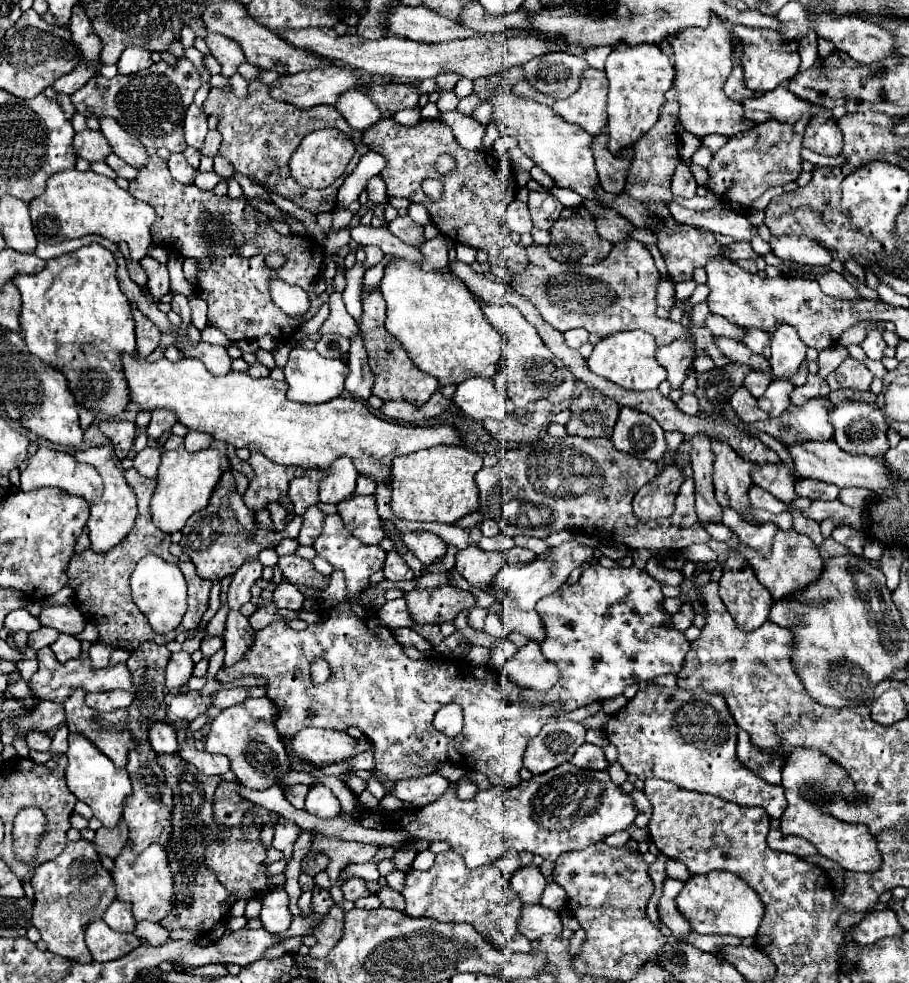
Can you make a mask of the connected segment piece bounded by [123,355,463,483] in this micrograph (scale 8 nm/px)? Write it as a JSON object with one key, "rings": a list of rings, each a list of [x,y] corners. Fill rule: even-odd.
{"rings":[[[123,355],[123,369],[131,401],[137,403],[139,409],[155,411],[169,407],[175,411],[179,423],[191,431],[209,433],[235,449],[247,447],[261,451],[275,463],[327,471],[335,459],[349,457],[355,461],[359,475],[371,477],[377,483],[389,483],[391,475],[385,475],[385,467],[391,467],[395,457],[411,455],[433,445],[463,445],[461,435],[451,425],[413,427],[385,421],[353,397],[335,397],[321,405],[293,403],[285,397],[289,389],[285,381],[273,381],[271,377],[253,379],[239,371],[215,377],[199,359],[171,363],[163,357],[157,363],[147,363],[141,357]],[[381,463],[385,463],[385,467],[381,467]]]}

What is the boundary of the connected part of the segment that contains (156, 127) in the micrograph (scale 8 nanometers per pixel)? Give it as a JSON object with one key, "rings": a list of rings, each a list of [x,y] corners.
{"rings":[[[179,59],[175,69],[165,61],[159,61],[135,75],[117,75],[113,79],[103,75],[91,77],[85,87],[71,95],[71,99],[81,115],[113,117],[125,131],[137,135],[145,147],[167,147],[171,153],[183,153],[187,147],[183,139],[183,117],[199,87],[201,77],[193,63],[189,59]]]}

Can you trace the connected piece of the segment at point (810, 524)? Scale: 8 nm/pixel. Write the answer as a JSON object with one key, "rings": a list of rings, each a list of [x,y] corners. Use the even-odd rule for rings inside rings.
{"rings":[[[793,511],[793,529],[801,535],[807,535],[809,539],[813,539],[813,543],[817,543],[817,535],[819,535],[819,545],[823,543],[823,535],[819,531],[819,523],[817,521],[811,521],[811,519],[805,519],[801,515],[801,511]],[[813,535],[813,537],[811,537]]]}

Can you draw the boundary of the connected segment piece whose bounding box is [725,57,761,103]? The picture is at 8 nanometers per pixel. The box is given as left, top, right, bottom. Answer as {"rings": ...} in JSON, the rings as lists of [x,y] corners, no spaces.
{"rings":[[[735,57],[733,63],[735,63],[735,65],[733,65],[733,71],[731,71],[731,75],[729,75],[727,83],[725,83],[725,93],[727,93],[727,97],[733,99],[733,101],[737,101],[737,103],[741,103],[741,101],[747,99],[747,97],[759,97],[761,93],[755,93],[755,91],[745,89],[743,69],[741,69],[741,65],[737,63],[737,57]]]}

